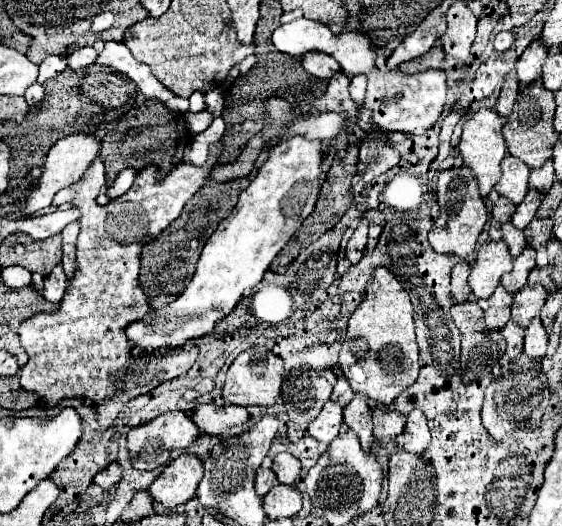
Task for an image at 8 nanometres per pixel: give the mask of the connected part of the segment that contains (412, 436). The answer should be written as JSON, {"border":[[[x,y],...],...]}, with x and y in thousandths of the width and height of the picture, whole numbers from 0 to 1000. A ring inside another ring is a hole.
{"border":[[[735,781],[724,793],[721,819],[714,827],[714,842],[717,842],[721,857],[738,861],[738,865],[749,865],[763,850],[767,823],[763,823],[763,812],[760,812],[760,797],[749,781]]]}

